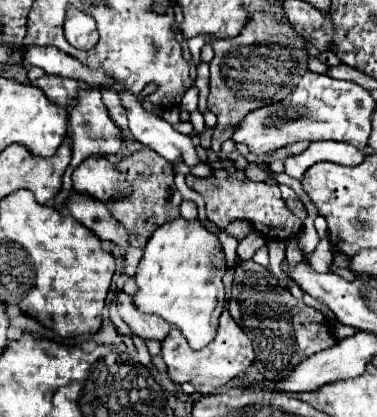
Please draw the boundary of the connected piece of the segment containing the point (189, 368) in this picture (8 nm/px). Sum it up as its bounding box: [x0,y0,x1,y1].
[162,311,254,393]

